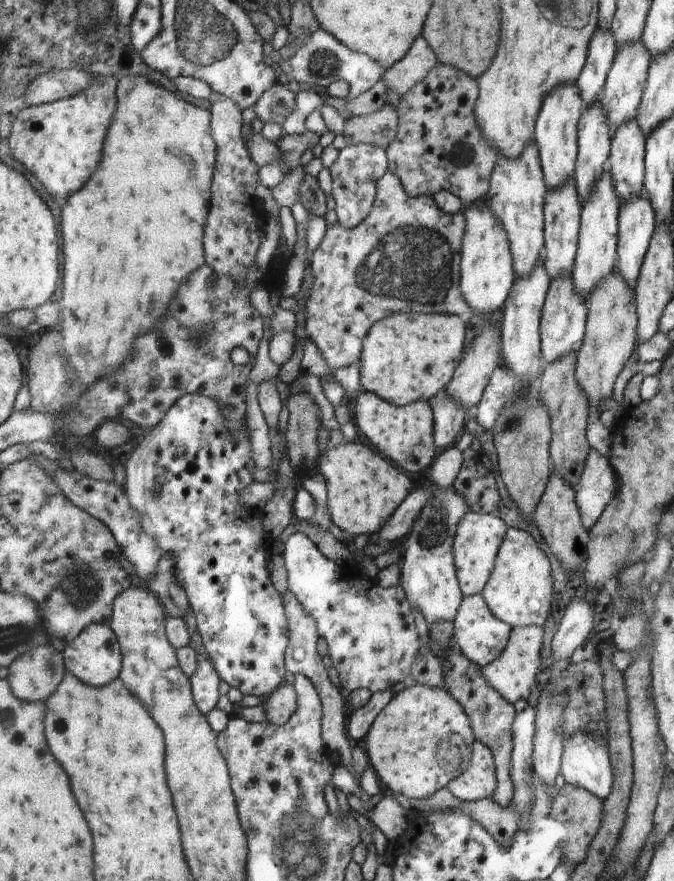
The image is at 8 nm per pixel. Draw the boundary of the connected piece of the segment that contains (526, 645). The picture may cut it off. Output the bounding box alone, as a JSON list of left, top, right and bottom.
[481,625,545,703]

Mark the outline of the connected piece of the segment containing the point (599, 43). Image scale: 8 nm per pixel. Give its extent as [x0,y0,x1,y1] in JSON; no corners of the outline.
[575,27,617,106]

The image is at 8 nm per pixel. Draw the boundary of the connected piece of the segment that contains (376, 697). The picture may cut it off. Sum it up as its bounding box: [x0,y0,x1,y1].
[347,688,393,743]

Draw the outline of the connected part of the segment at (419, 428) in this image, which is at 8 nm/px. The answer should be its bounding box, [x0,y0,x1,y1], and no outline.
[351,392,436,474]

